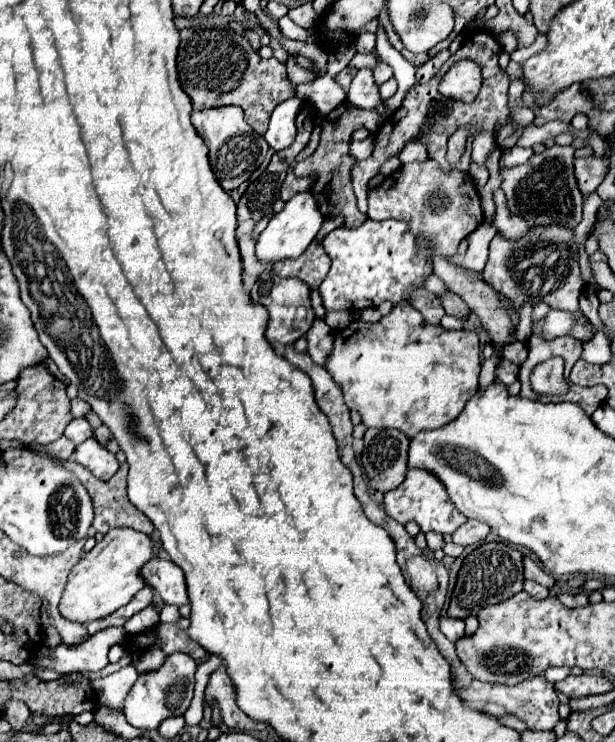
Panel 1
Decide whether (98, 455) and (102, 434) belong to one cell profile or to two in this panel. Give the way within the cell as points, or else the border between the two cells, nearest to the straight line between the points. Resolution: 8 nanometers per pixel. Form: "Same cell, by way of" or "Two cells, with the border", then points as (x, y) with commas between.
Two cells, with the border (93, 437), (96, 438), (96, 440), (102, 446), (104, 446), (104, 448), (107, 448), (110, 452), (115, 453)

